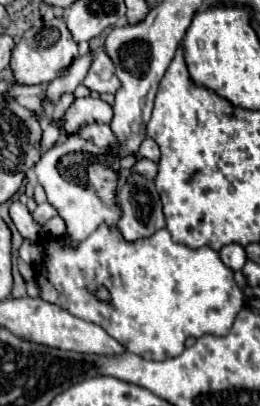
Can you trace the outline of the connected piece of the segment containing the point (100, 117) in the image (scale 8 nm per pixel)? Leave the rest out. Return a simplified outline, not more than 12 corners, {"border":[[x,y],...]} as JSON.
{"border":[[96,96],[76,98],[60,118],[38,112],[40,122],[76,134],[90,120],[110,124],[112,108]]}

